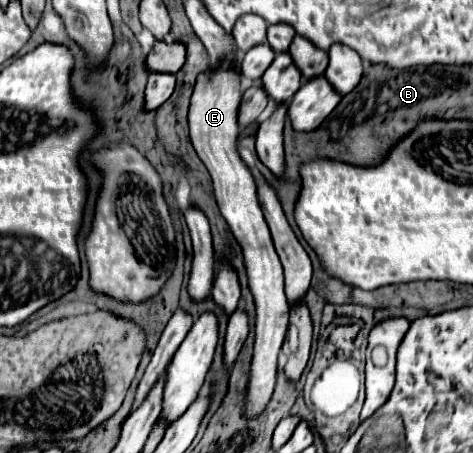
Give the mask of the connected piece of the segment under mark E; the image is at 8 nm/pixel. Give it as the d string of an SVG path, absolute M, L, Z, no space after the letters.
M204 73L200 77L200 85L196 85L190 105L190 139L192 145L202 159L202 163L208 167L212 181L214 181L214 193L220 207L222 217L228 221L236 241L242 247L246 271L250 289L254 293L256 301L256 343L254 343L254 359L252 359L252 375L248 383L248 397L246 397L246 411L244 415L248 419L258 417L260 411L264 411L266 403L272 397L274 383L276 383L276 365L278 365L278 353L284 343L286 327L288 327L288 301L284 295L284 275L282 265L278 259L278 253L272 245L272 237L268 231L268 225L264 221L258 197L256 197L256 183L242 161L238 153L238 105L242 97L242 79L240 73Z

